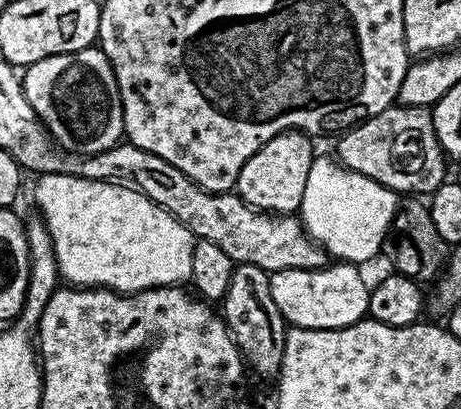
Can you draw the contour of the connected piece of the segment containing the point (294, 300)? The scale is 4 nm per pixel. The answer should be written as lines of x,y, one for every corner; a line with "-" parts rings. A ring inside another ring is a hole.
335,261
317,269
281,269
270,272
269,289
281,317
293,327
305,329
341,329
359,322
367,315
369,283
363,280
358,266

